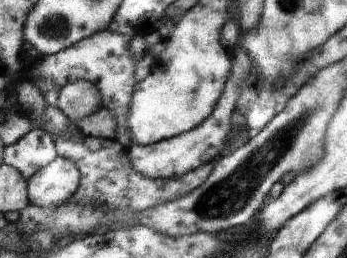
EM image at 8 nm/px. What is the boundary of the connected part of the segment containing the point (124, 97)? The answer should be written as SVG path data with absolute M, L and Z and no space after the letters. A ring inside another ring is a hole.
M104 30L93 33L92 36L80 40L77 44L63 49L52 56L37 57L42 77L48 79L52 85L58 85L60 90L63 85L76 80L86 80L93 83L100 91L102 107L108 109L114 115L114 121L118 125L118 133L115 139L127 149L132 145L130 131L128 131L128 113L133 101L133 93L136 91L136 64L137 59L130 53L130 39L127 35Z

